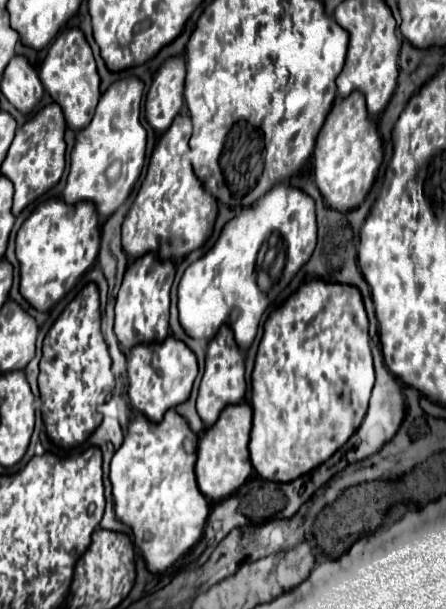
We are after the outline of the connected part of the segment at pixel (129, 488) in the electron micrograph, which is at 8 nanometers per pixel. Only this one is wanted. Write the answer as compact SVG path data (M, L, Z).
M169 409L159 423L139 413L129 423L125 441L111 459L109 479L113 485L115 513L133 529L135 545L143 551L151 573L161 573L173 565L203 533L209 501L195 481L195 449L197 435L175 409Z

